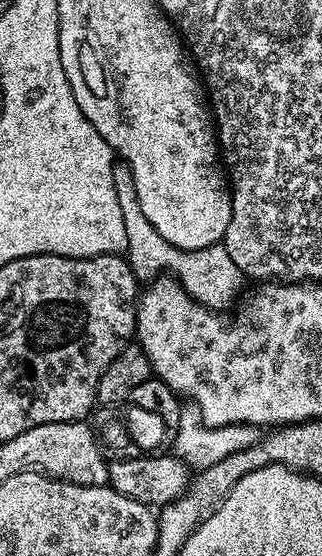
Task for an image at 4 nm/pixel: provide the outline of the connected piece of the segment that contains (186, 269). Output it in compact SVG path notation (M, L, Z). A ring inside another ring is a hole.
M116 161L113 168L113 188L117 194L117 200L121 203L121 220L123 221L123 240L125 243L125 257L131 266L131 271L135 273L136 279L139 280L154 280L160 276L166 275L168 272L175 272L179 265L183 262L183 275L178 275L177 280L182 283L187 293L191 295L195 301L207 307L208 310L217 310L220 312L226 311L227 305L231 301L234 303L240 297L239 289L245 283L245 276L237 268L237 264L228 261L225 266L225 251L222 245L207 246L204 250L184 250L177 249L173 244L169 244L169 240L165 240L161 236L161 232L157 232L157 228L153 228L153 224L149 224L149 220L145 220L145 212L141 212L141 204L137 200L137 188L133 184L133 172L129 168L129 164L125 161ZM203 258L204 274L195 274L199 270L199 261ZM224 266L227 269L227 274L222 274L219 269Z

